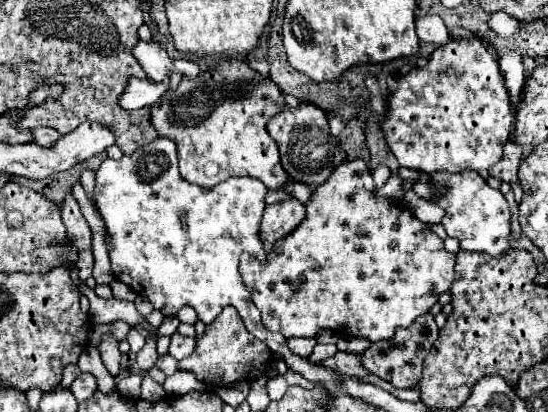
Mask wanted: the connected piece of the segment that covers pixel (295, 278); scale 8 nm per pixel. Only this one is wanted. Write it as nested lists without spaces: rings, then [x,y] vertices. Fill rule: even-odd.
[[[357,158],[357,160],[347,160],[341,166],[337,166],[333,170],[333,174],[329,176],[329,180],[321,186],[317,186],[309,198],[307,206],[307,216],[303,220],[303,224],[299,224],[295,228],[293,234],[287,234],[283,240],[277,240],[273,244],[273,250],[267,254],[265,262],[257,262],[255,256],[243,252],[241,254],[241,278],[245,288],[251,292],[251,298],[255,302],[255,306],[261,310],[263,314],[263,326],[271,332],[279,332],[285,338],[315,338],[321,330],[341,330],[341,334],[345,336],[359,336],[365,338],[369,342],[377,342],[377,340],[389,340],[393,336],[393,332],[397,328],[407,328],[413,324],[413,320],[417,316],[423,316],[431,310],[431,306],[439,300],[439,294],[447,292],[453,284],[453,266],[455,266],[455,254],[445,250],[444,241],[431,232],[429,224],[419,222],[409,206],[405,202],[391,202],[383,196],[375,196],[375,182],[371,176],[371,170],[367,168],[367,164]]]

